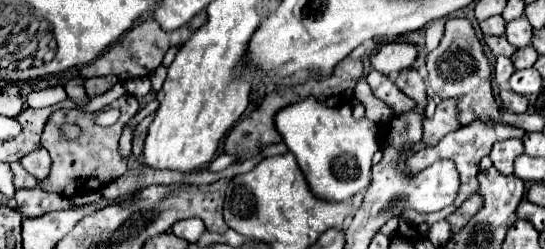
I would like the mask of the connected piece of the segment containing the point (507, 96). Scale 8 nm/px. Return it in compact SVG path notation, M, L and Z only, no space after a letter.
M501 90L499 96L501 96L501 102L503 102L505 110L517 112L517 114L521 114L521 112L527 110L527 104L529 104L529 102L527 102L525 96L519 96L519 94L511 92L511 90Z

